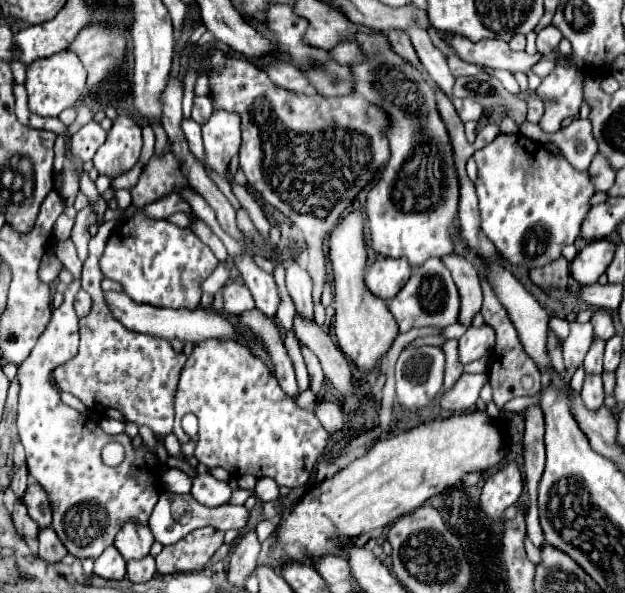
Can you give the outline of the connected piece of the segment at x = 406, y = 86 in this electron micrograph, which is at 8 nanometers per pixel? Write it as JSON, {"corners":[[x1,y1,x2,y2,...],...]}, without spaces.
{"corners":[[356,36,364,48,376,48,376,56,370,56,368,62,354,64,356,68,356,92,362,94,368,102,382,106,394,120,394,126,388,128,388,140,392,156,382,170,380,180,368,192,366,200,366,220,370,230,370,248,376,254,386,258,406,258,410,266,420,266,432,256,448,256,452,252,452,238,450,238,450,224,458,212,458,184,456,184,456,170,452,168,452,150,448,144,448,134,444,122,436,112,434,90,430,84,416,72,408,62,398,58,388,40,384,36]]}

